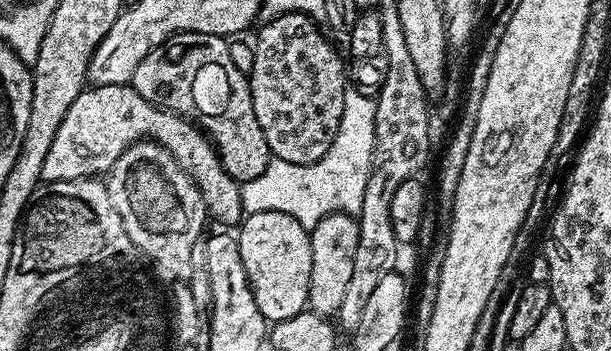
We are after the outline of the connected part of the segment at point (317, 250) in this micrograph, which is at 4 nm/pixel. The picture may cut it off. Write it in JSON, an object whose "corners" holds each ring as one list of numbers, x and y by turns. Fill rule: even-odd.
{"corners":[[350,214,326,216,310,231,310,292,307,309,325,316,339,315,346,287,354,269,354,251,358,249,358,221]]}

